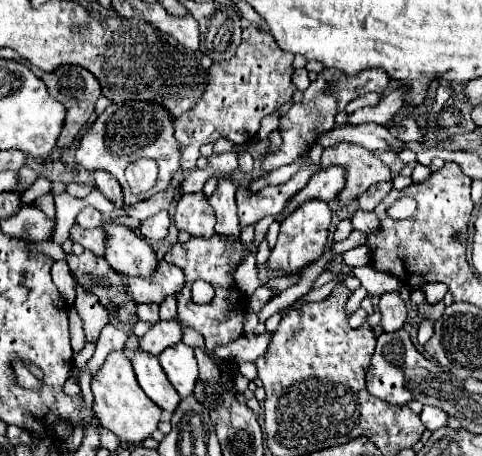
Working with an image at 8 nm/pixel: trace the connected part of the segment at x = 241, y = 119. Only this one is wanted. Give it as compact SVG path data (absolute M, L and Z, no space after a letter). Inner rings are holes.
M248 27L242 31L242 43L238 45L236 49L236 55L234 59L230 61L214 61L214 65L210 67L210 83L202 95L202 99L190 109L186 111L182 117L176 117L174 119L174 135L178 139L178 145L180 145L180 151L182 151L182 159L180 159L180 169L182 171L190 171L196 167L196 159L200 157L200 147L208 141L216 141L220 137L232 141L234 145L242 145L246 143L250 137L254 137L260 129L260 121L280 109L284 103L288 103L296 91L294 83L292 83L292 59L294 55L292 53L286 53L282 51L276 43L274 43L274 37L268 35L268 33L262 33L260 29L256 27Z

